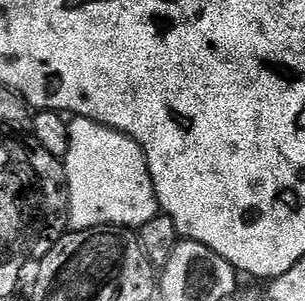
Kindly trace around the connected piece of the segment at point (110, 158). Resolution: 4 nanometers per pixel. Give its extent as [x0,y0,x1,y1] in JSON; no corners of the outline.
[64,118,159,231]

